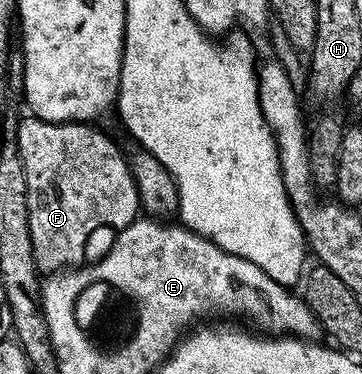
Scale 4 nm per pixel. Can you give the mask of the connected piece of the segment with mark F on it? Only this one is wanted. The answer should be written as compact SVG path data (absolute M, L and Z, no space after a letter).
M29 115L28 120L20 120L16 126L16 144L20 147L20 157L26 174L28 191L28 225L30 242L34 250L37 269L71 270L85 263L84 251L88 239L99 228L119 230L133 224L141 215L142 205L132 176L129 157L107 136L99 132L99 127L88 122L55 124Z

